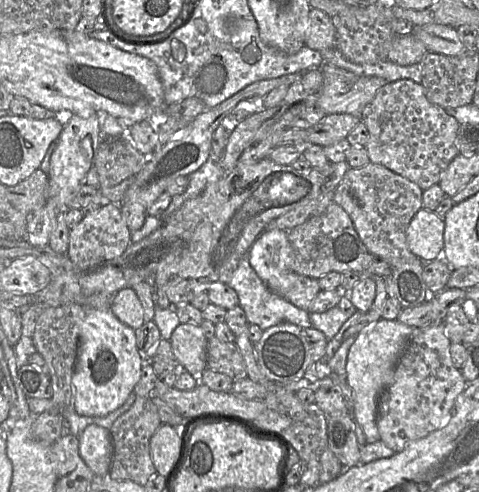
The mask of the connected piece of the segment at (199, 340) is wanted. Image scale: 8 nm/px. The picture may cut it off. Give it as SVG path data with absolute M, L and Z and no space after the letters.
M180 323L172 333L172 351L181 367L195 377L207 368L207 338L199 325Z

